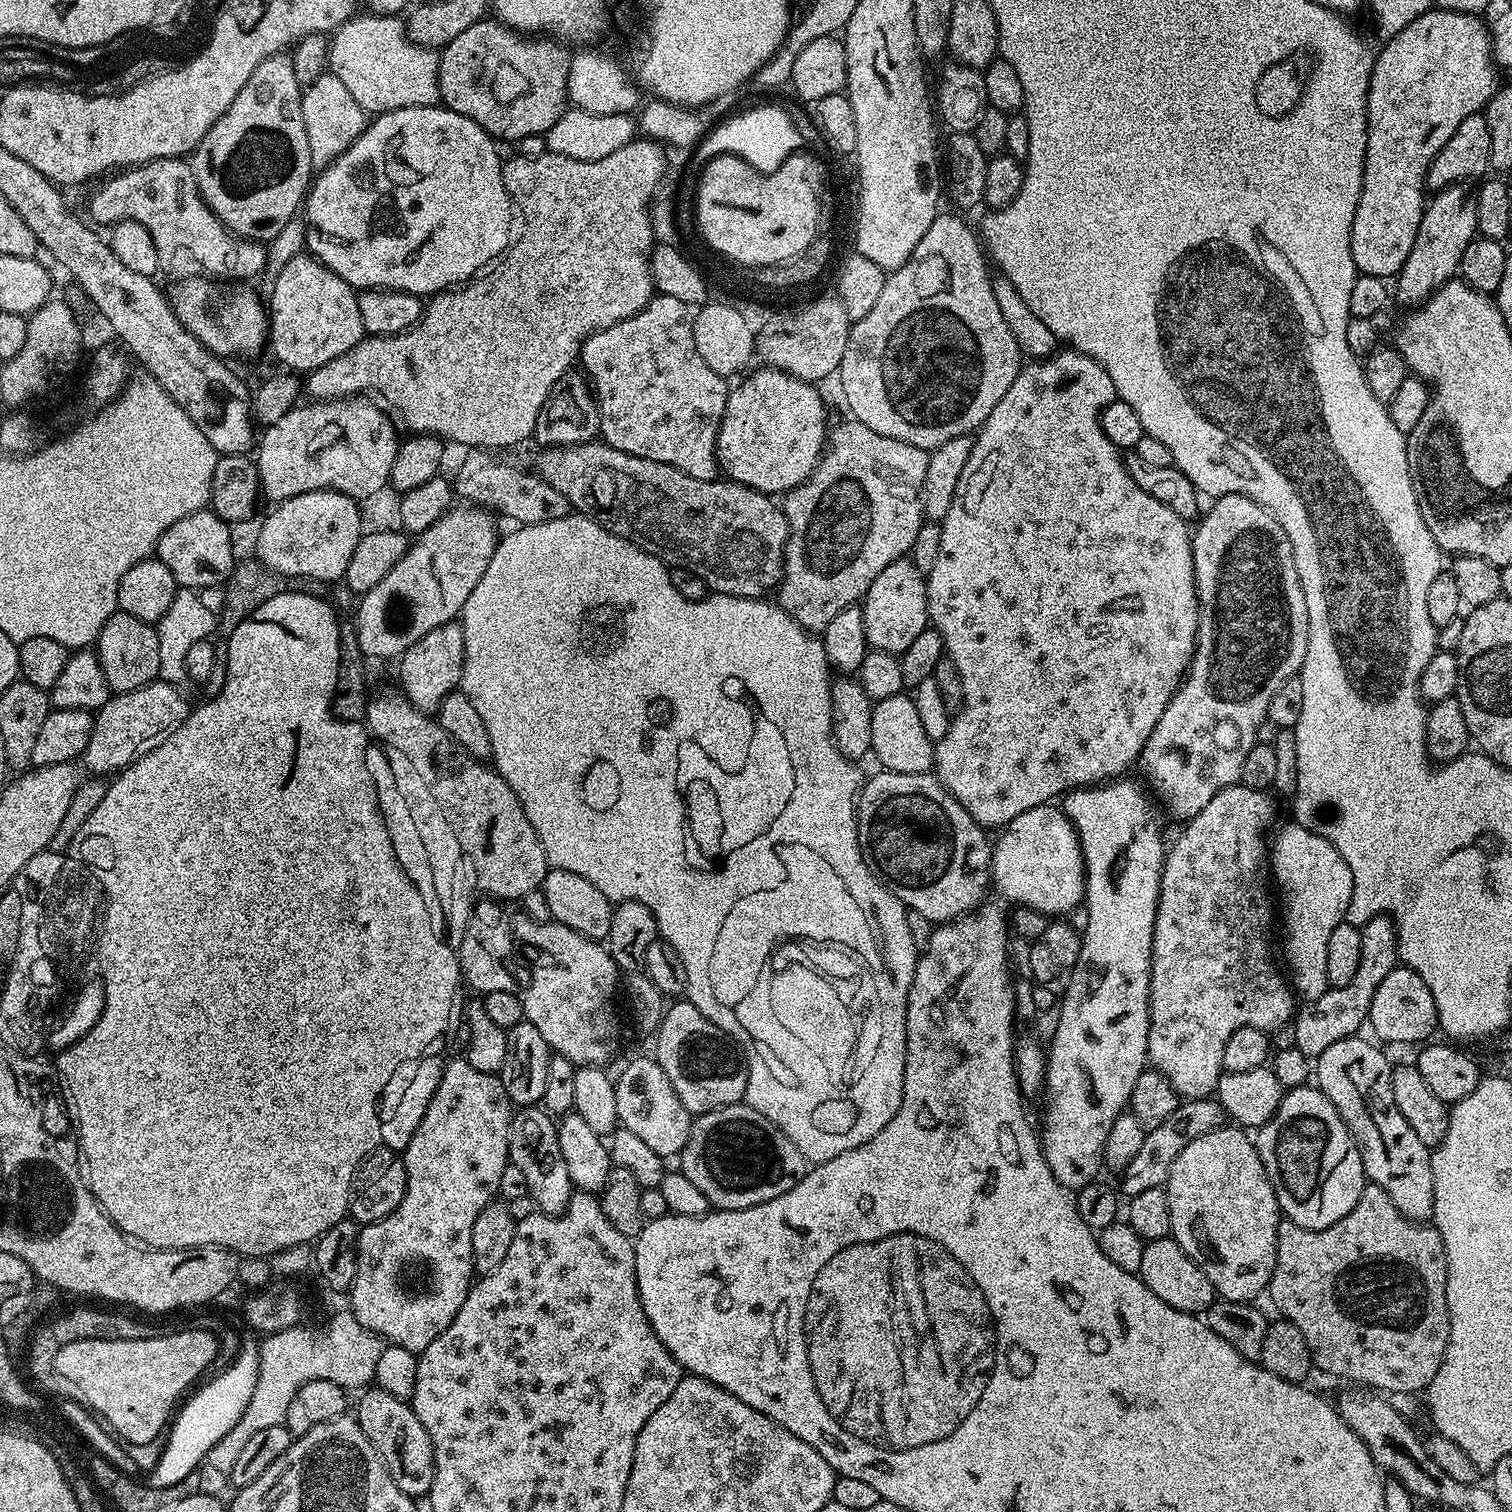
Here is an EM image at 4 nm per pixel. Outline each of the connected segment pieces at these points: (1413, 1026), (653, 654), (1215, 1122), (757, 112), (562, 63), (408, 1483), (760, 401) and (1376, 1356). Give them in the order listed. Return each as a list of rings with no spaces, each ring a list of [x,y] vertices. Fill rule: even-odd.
[[[1397,966],[1378,986],[1378,994],[1374,994],[1374,1002],[1370,1006],[1367,1023],[1376,1031],[1377,1041],[1385,1040],[1388,1044],[1416,1044],[1427,1041],[1428,1036],[1438,1028],[1436,1019],[1436,1003],[1434,994],[1426,982],[1412,968]]]
[[[570,514],[566,518],[557,518],[554,522],[526,524],[513,529],[505,540],[503,537],[497,543],[494,558],[490,558],[490,566],[486,566],[486,574],[482,574],[482,582],[474,586],[470,598],[466,598],[464,603],[464,669],[459,691],[464,692],[466,698],[470,698],[474,710],[478,710],[482,717],[486,731],[490,733],[491,763],[508,783],[510,790],[514,790],[526,818],[530,818],[530,826],[534,826],[534,834],[538,834],[542,842],[549,865],[571,870],[573,874],[582,874],[586,882],[594,882],[594,886],[598,886],[598,890],[602,890],[602,894],[606,894],[610,901],[642,902],[642,906],[646,906],[650,914],[654,914],[659,939],[670,942],[670,946],[678,950],[682,966],[686,966],[686,999],[698,1006],[698,1010],[702,1010],[702,1014],[706,1014],[706,1018],[710,1018],[710,1022],[714,1022],[714,1026],[718,1026],[725,1036],[735,1041],[746,1057],[748,1085],[744,1100],[763,1117],[774,1122],[774,1126],[778,1126],[778,1130],[782,1130],[782,1134],[786,1134],[786,1138],[790,1138],[790,1142],[798,1146],[809,1165],[821,1164],[846,1150],[854,1150],[854,1146],[862,1146],[862,1142],[870,1142],[870,1138],[874,1138],[874,1134],[878,1134],[878,1130],[882,1130],[882,1126],[886,1126],[886,1122],[894,1118],[902,1102],[906,1070],[906,1006],[910,982],[914,982],[918,949],[914,946],[914,938],[910,938],[909,909],[869,870],[862,858],[856,829],[856,802],[862,787],[862,775],[860,776],[859,770],[856,769],[859,767],[840,753],[836,739],[832,737],[832,690],[830,675],[828,676],[830,665],[823,639],[813,638],[808,629],[802,627],[793,616],[786,614],[779,603],[767,604],[767,599],[764,598],[709,594],[703,600],[687,600],[685,596],[678,594],[669,565],[661,562],[654,554],[634,546],[626,538],[615,536],[591,516]]]
[[[1215,1098],[1185,1099],[1174,1110],[1174,1114],[1170,1114],[1170,1118],[1162,1122],[1162,1126],[1145,1131],[1144,1141],[1137,1156],[1131,1160],[1130,1166],[1124,1168],[1122,1173],[1124,1181],[1118,1184],[1119,1191],[1125,1197],[1131,1198],[1142,1194],[1142,1190],[1164,1188],[1167,1185],[1168,1171],[1174,1158],[1178,1158],[1178,1154],[1182,1154],[1182,1150],[1186,1150],[1186,1146],[1190,1146],[1194,1138],[1202,1138],[1202,1134],[1210,1134],[1210,1130],[1218,1130],[1225,1127],[1225,1124],[1226,1115],[1219,1100]]]
[[[760,106],[724,121],[715,129],[713,127],[702,142],[695,147],[692,164],[698,170],[716,156],[734,155],[742,157],[759,172],[773,172],[785,161],[786,157],[799,151],[801,149],[799,147],[803,147],[803,144],[804,141],[788,116],[787,109]]]
[[[485,18],[474,22],[474,26],[462,30],[462,34],[458,34],[458,38],[454,38],[454,42],[450,42],[445,48],[439,49],[439,103],[443,105],[443,107],[454,110],[458,114],[462,114],[466,118],[478,122],[478,126],[482,126],[482,130],[486,130],[489,136],[500,142],[503,142],[503,140],[524,140],[527,136],[543,137],[550,130],[550,126],[554,126],[554,122],[558,122],[558,118],[562,118],[562,114],[567,112],[570,107],[567,94],[567,75],[570,74],[573,53],[571,51],[567,52],[567,50],[569,51],[561,41],[555,38],[525,38],[523,35],[517,34],[513,29],[501,24],[500,21],[495,18]]]
[[[375,1386],[361,1391],[359,1396],[360,1401],[354,1404],[356,1425],[362,1434],[366,1434],[370,1446],[374,1446],[394,1486],[413,1498],[427,1496],[434,1482],[434,1446],[430,1442],[430,1434],[426,1434],[426,1426],[418,1422],[411,1403],[394,1398],[394,1394],[386,1394],[386,1390]]]
[[[764,366],[761,369],[753,376],[745,375],[745,380],[729,391],[724,421],[720,423],[720,433],[716,439],[716,463],[727,479],[742,486],[769,494],[786,494],[791,488],[806,482],[806,478],[810,478],[816,469],[830,432],[828,412],[824,409],[824,400],[815,383],[800,380],[779,368]]]
[[[1368,1182],[1354,1210],[1350,1210],[1346,1218],[1334,1222],[1334,1226],[1315,1232],[1298,1226],[1293,1220],[1281,1219],[1274,1274],[1266,1296],[1272,1299],[1283,1319],[1302,1330],[1302,1338],[1306,1338],[1312,1363],[1317,1369],[1384,1394],[1423,1393],[1434,1374],[1438,1374],[1448,1345],[1447,1277],[1446,1246],[1440,1231],[1427,1223],[1406,1218],[1398,1206],[1390,1202],[1386,1190]]]

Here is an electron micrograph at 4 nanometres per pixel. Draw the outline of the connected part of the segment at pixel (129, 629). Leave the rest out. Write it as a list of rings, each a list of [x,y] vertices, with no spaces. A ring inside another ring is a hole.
[[[119,610],[113,613],[96,637],[94,651],[100,658],[102,674],[106,674],[106,682],[113,693],[138,690],[159,677],[158,634],[153,625],[142,618],[134,618],[134,614]]]

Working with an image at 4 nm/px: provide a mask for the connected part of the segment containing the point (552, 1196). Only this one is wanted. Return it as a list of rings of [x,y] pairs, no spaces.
[[[524,1106],[513,1115],[512,1125],[508,1128],[508,1159],[526,1178],[528,1194],[534,1198],[537,1209],[547,1216],[560,1216],[566,1210],[573,1194],[570,1174],[566,1170],[566,1161],[562,1159],[562,1146],[558,1146],[556,1133],[557,1121],[540,1106]]]

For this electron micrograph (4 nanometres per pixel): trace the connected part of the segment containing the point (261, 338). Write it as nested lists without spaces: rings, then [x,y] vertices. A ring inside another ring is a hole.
[[[193,274],[180,278],[170,292],[170,303],[182,326],[202,342],[215,356],[256,356],[265,351],[270,324],[266,319],[266,308],[248,286],[236,286],[233,292],[223,292],[215,279]]]

